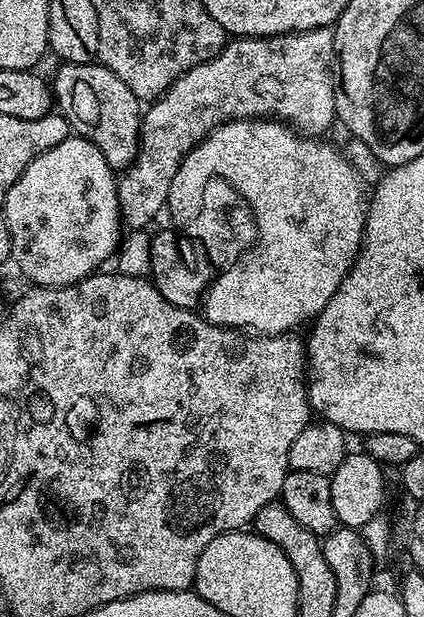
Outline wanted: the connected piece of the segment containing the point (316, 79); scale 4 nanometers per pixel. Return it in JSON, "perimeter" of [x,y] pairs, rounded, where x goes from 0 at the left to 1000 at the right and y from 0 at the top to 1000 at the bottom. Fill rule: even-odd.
{"perimeter":[[[755,44],[731,50],[691,50],[682,57],[630,60],[550,60],[502,96],[441,112],[373,160],[340,175],[333,188],[333,227],[323,263],[278,288],[276,319],[285,353],[304,371],[342,371],[382,340],[392,340],[403,313],[403,287],[455,238],[467,238],[483,220],[509,206],[550,193],[642,190],[693,212],[731,222],[757,222],[778,211],[795,186],[790,146],[790,91],[785,86],[785,44]]]}

